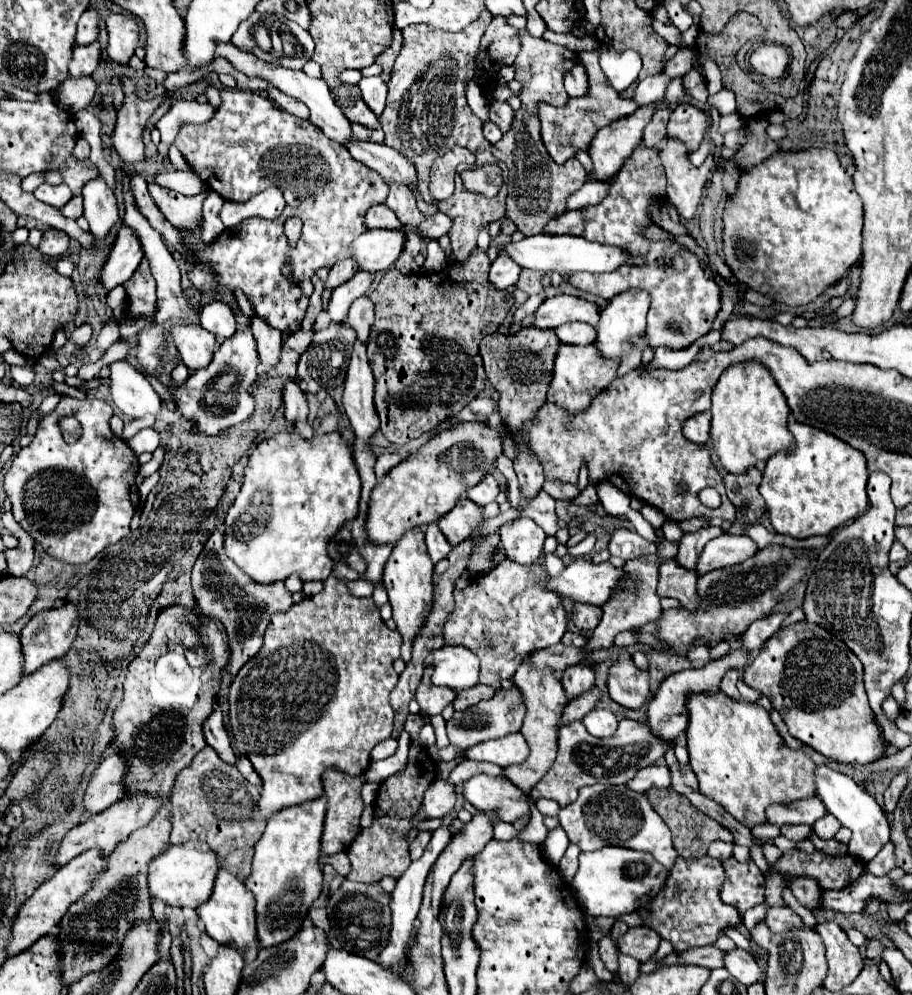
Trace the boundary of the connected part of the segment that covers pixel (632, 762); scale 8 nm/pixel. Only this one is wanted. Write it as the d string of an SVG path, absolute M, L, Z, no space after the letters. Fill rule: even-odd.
M622 719L618 723L618 729L614 737L610 739L598 739L592 737L582 721L572 721L570 725L562 725L558 731L558 741L560 741L560 751L558 759L550 767L550 771L536 783L536 787L530 791L530 797L540 799L554 799L560 807L566 807L576 801L578 789L594 783L604 783L604 785L624 785L628 783L638 767L648 767L654 765L664 751L668 749L668 743L656 739L650 729L640 723L640 721L630 721Z

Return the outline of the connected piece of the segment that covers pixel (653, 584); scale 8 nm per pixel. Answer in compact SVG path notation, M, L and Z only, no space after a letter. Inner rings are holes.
M654 557L632 559L632 561L624 563L622 571L624 571L624 575L620 577L618 587L610 595L610 601L606 601L606 605L602 605L604 615L602 615L600 625L594 629L594 633L590 637L590 643L586 645L588 651L610 647L614 643L614 637L620 631L644 627L646 623L656 621L660 617L660 613L662 613L660 597L656 593L656 587L658 587L658 561Z

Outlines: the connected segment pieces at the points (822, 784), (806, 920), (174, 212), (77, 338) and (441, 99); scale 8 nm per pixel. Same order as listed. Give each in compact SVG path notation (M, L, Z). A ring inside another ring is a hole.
M818 765L814 771L814 783L816 783L816 795L822 799L826 805L826 811L832 813L844 827L852 831L852 839L848 843L848 853L854 857L860 857L862 861L870 861L876 857L876 853L890 841L890 825L876 803L872 795L864 791L852 777L846 777L828 765Z
M784 889L782 896L787 905L795 911L803 920L803 923L810 928L816 925L816 919L813 912L805 908L793 895L790 889Z
M148 185L148 191L158 205L158 209L164 213L164 217L178 229L192 229L202 219L202 201L206 198L209 189L204 189L200 195L184 197L180 193L162 189L158 185Z
M80 325L80 327L68 337L68 341L72 341L76 347L84 347L84 345L90 341L90 335L92 335L92 327L90 327L90 325Z
M484 11L478 21L470 23L464 31L458 31L458 33L440 31L430 25L410 25L402 29L404 47L400 55L396 57L392 77L388 81L388 103L386 103L384 113L380 115L380 123L382 123L382 131L386 133L384 143L390 145L392 149L398 149L398 153L402 153L408 161L414 161L414 167L418 173L418 191L422 193L422 199L426 203L434 203L434 199L428 193L428 181L430 181L428 171L440 153L444 153L446 149L454 145L462 145L462 147L468 147L474 155L478 155L478 163L482 163L480 157L490 155L492 145L482 137L482 121L472 113L472 109L466 103L466 83L474 79L476 53L480 49L480 39L490 21L492 21L492 15Z

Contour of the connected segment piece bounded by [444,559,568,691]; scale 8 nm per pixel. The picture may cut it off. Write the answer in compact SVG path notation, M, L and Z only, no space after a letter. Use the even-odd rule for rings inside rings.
M502 561L498 567L494 567L490 573L476 577L466 589L454 591L454 611L446 619L444 625L444 643L446 645L462 645L470 649L480 659L480 683L494 687L500 691L502 679L512 679L516 667L520 661L528 655L532 655L538 649L556 645L562 641L562 635L568 627L568 613L562 605L562 599L556 593L548 593L542 587L538 587L536 578L544 575L545 568L542 565L522 566L513 561Z

